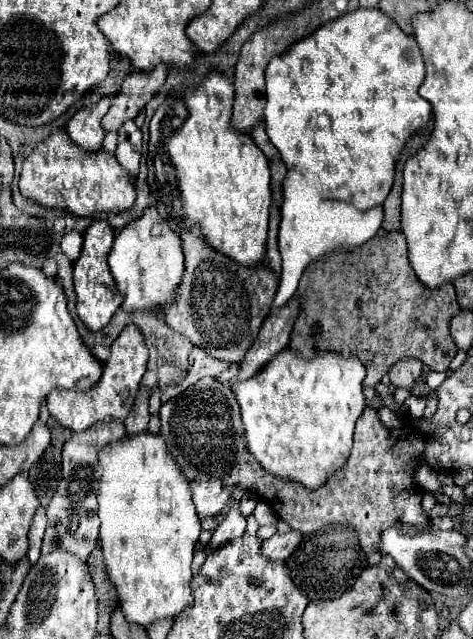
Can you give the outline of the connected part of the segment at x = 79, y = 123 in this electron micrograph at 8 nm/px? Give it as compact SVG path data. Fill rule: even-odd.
M101 97L97 105L91 109L81 109L73 115L73 119L67 123L67 133L75 145L79 145L83 151L99 151L103 143L103 127L101 119L109 111L111 97Z

